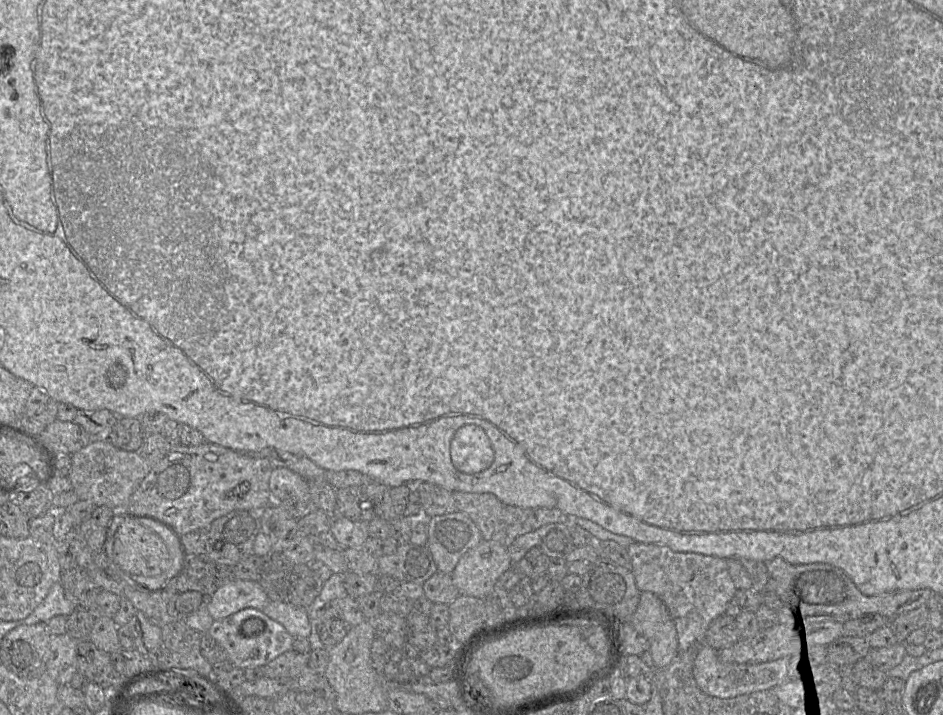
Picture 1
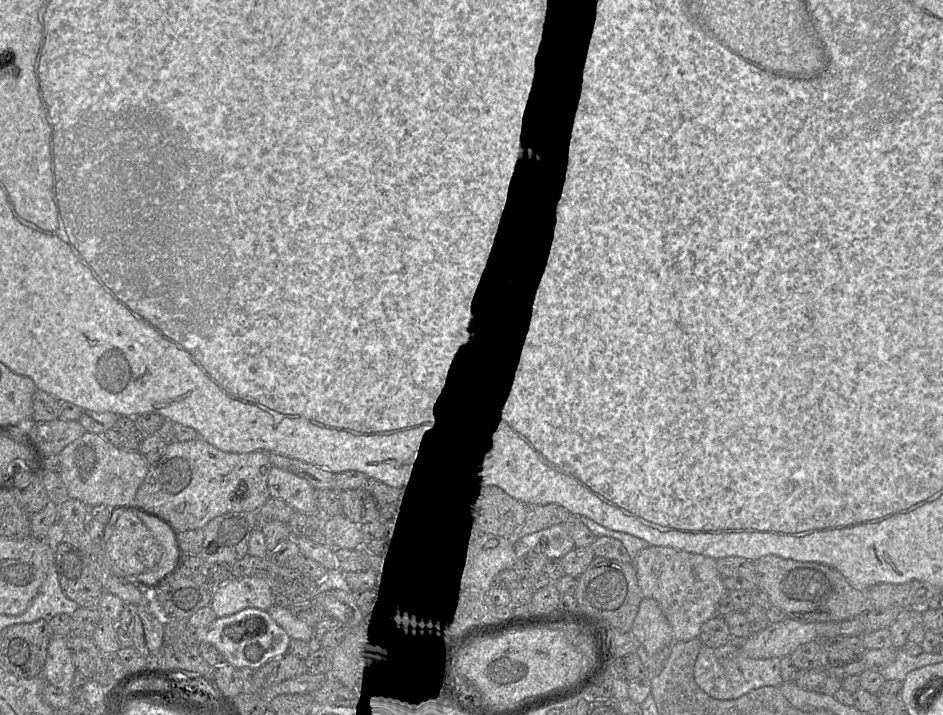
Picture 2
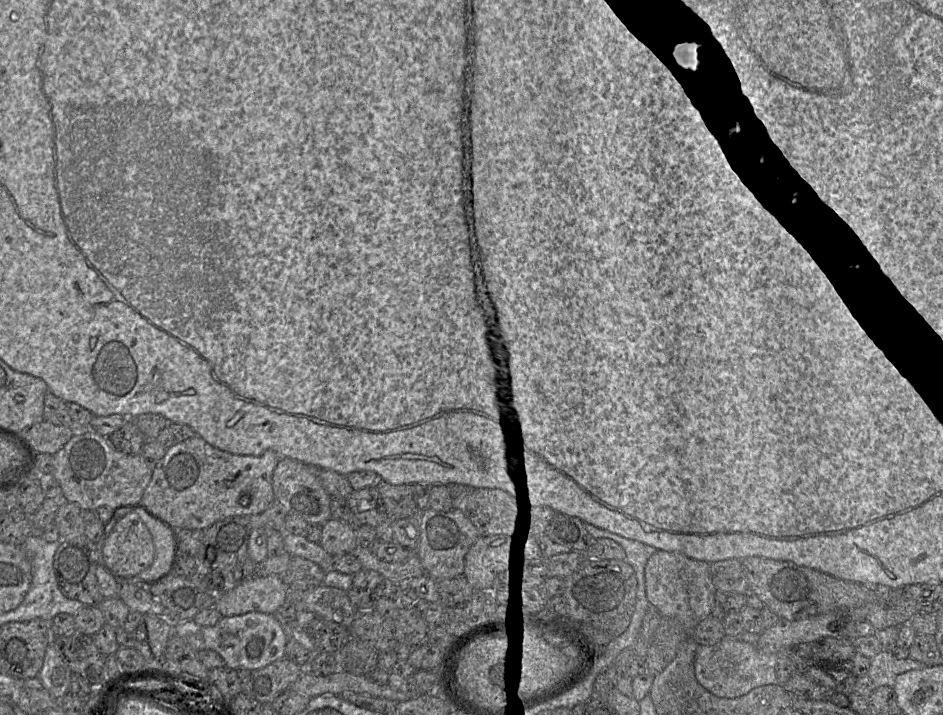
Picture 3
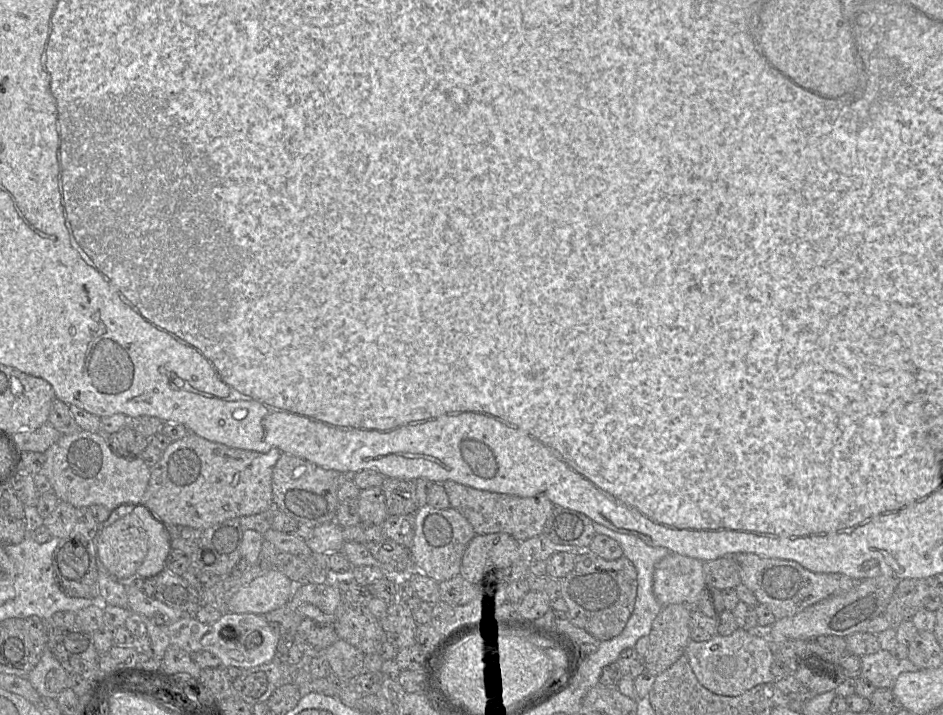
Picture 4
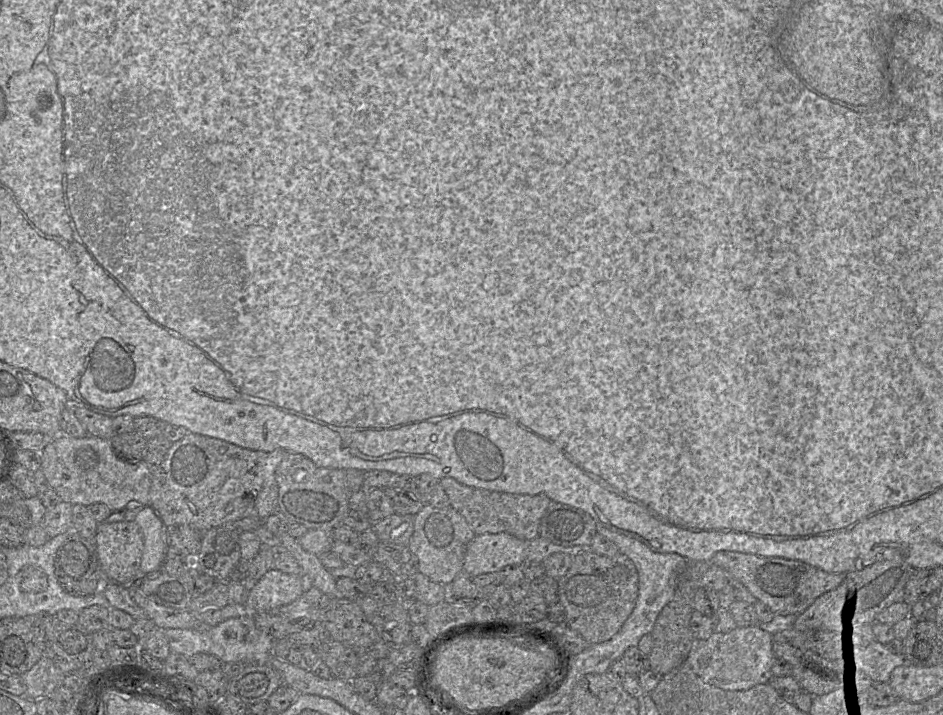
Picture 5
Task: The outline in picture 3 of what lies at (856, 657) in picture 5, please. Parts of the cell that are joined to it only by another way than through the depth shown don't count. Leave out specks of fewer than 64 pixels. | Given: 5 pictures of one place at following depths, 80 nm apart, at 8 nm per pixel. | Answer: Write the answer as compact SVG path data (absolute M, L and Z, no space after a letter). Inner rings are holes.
M883 649L870 659L870 668L867 675L876 688L880 686L894 687L899 674L923 667L925 667L923 663L910 657L899 659L892 651Z

